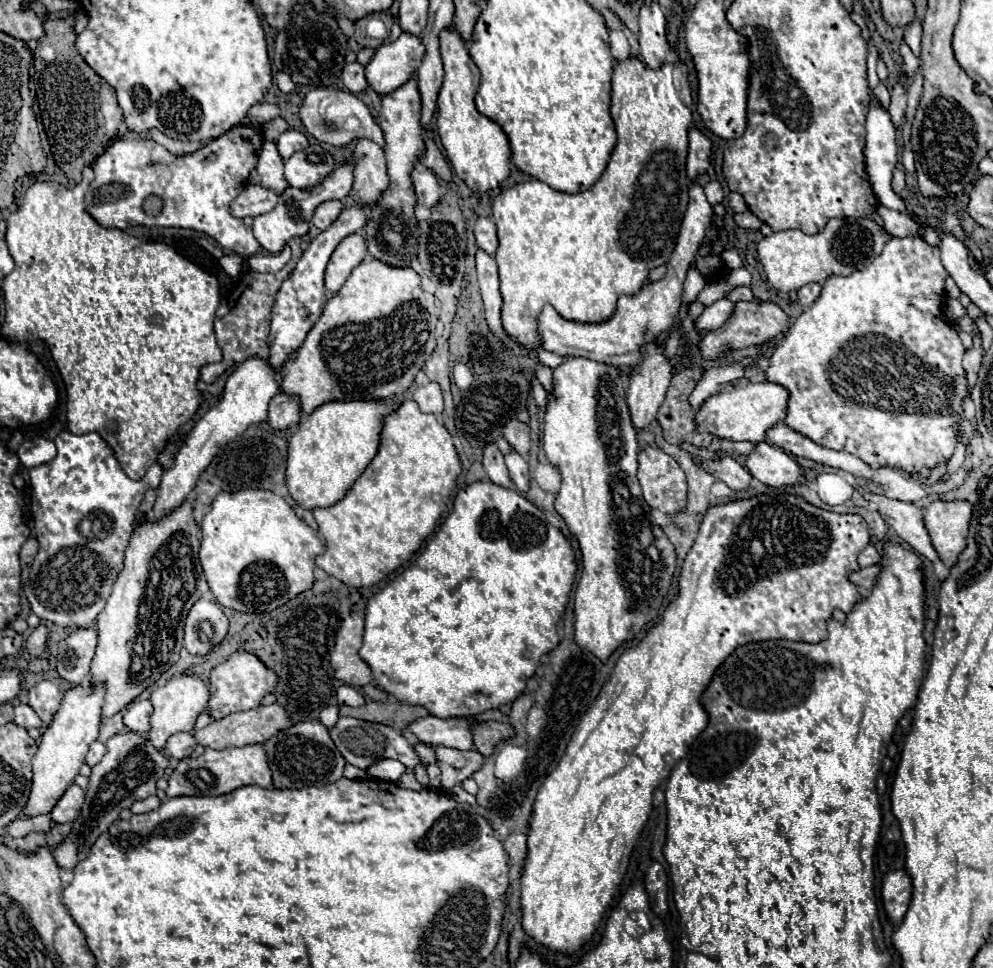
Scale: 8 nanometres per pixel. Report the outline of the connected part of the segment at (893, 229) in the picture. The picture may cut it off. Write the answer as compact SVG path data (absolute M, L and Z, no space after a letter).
M878 207L878 213L884 219L886 231L894 237L922 237L924 233L924 229L916 221L912 221L908 215L902 215L886 207Z

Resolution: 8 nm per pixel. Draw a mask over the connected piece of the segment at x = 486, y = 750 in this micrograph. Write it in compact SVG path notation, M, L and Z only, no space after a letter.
M486 721L484 725L476 725L472 731L474 731L474 745L484 757L494 753L498 741L514 737L514 729L510 727L510 723L502 721Z

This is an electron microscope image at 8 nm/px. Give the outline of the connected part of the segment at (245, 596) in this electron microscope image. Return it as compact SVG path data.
M246 489L238 493L218 493L212 501L210 511L202 519L202 545L200 563L214 593L222 607L242 613L264 613L284 605L288 599L302 591L308 591L314 583L314 559L324 553L324 543L316 531L312 531L302 519L296 517L294 509L272 491Z

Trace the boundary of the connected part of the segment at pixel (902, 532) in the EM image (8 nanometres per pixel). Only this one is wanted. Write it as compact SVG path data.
M858 487L858 493L866 501L872 501L878 505L878 511L882 513L884 521L896 531L896 535L902 541L912 545L912 549L916 549L920 555L928 557L930 561L938 561L938 553L934 551L930 543L930 535L924 527L924 513L920 507L916 507L914 503L890 499L886 495L870 493L866 487Z

